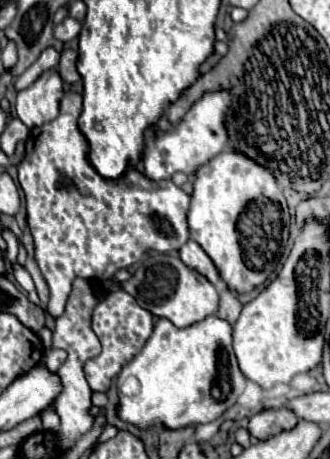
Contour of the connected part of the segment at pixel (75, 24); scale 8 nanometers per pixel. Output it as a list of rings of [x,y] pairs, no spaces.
[[[66,16],[66,18],[54,28],[54,36],[56,36],[58,40],[62,40],[62,42],[70,42],[70,40],[74,40],[78,34],[80,34],[80,22],[74,20],[74,18],[70,18],[70,16]]]

